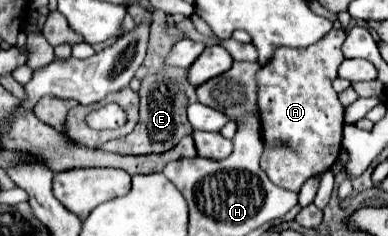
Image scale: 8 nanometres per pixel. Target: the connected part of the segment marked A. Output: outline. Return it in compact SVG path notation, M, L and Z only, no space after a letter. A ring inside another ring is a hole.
M331 29L319 43L309 47L281 47L257 73L261 131L267 143L261 155L261 169L275 185L287 191L299 193L309 177L329 171L339 157L345 109L331 83L337 77L337 67L345 59L341 53L343 41L345 29ZM279 139L287 143L287 149L279 149Z

